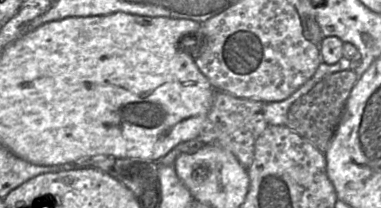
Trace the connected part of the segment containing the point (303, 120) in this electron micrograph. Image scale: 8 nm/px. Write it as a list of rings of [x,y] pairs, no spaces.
[[[354,70],[334,72],[318,81],[289,108],[286,126],[325,153],[341,121],[351,90],[358,81]]]

